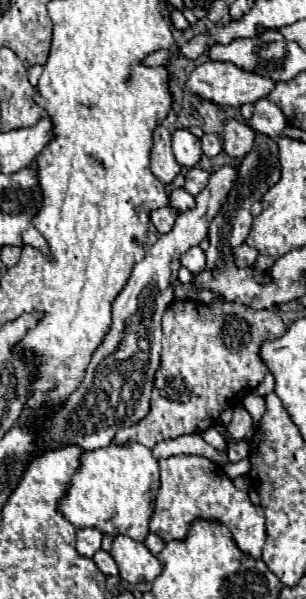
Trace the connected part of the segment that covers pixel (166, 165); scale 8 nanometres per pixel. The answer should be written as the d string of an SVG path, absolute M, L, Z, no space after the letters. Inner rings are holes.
M158 125L154 131L154 147L150 161L152 161L152 173L162 183L172 183L174 177L180 173L180 165L176 163L170 149L170 131L162 125Z

